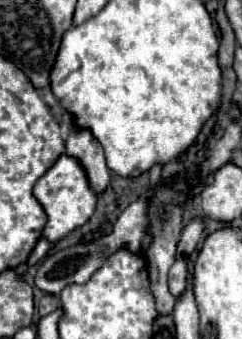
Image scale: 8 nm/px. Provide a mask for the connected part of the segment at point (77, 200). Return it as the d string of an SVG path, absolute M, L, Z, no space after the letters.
M62 154L54 162L54 166L34 184L34 196L44 206L46 214L48 214L44 238L48 238L52 242L58 242L60 238L74 232L78 226L86 224L88 218L94 214L96 198L98 198L88 182L88 176L86 176L86 170L82 168L82 164L68 154Z

